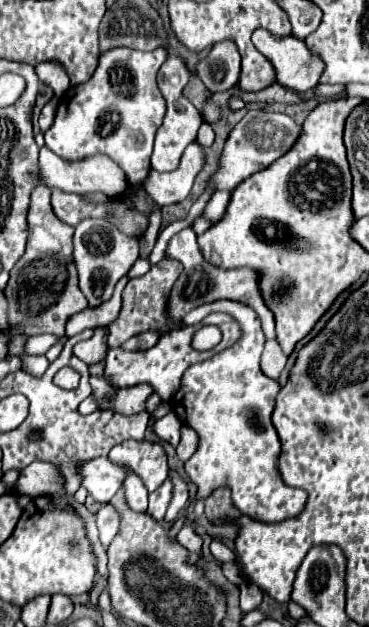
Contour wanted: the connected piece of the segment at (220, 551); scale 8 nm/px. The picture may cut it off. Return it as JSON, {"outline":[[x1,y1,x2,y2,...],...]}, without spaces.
{"outline":[[213,539,213,541,211,541,211,553,213,553,213,557,215,557,217,561,221,561,221,563,235,561,235,553,233,553,231,547,227,547,223,541]]}

